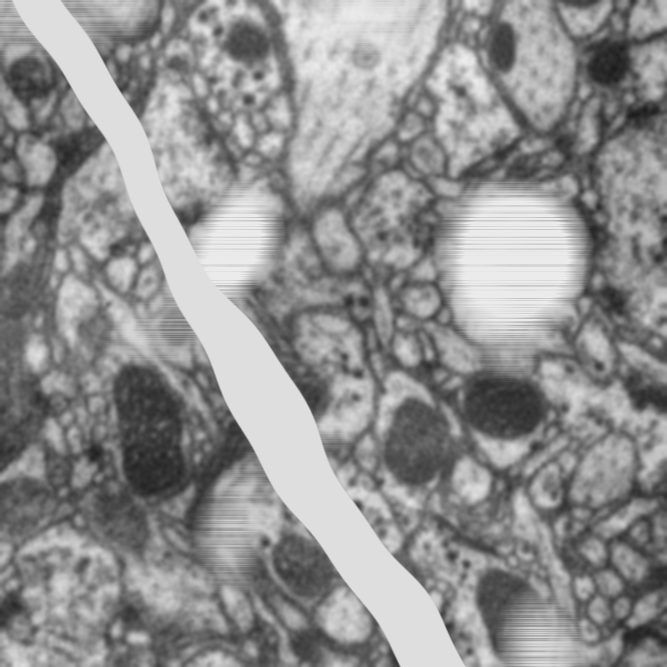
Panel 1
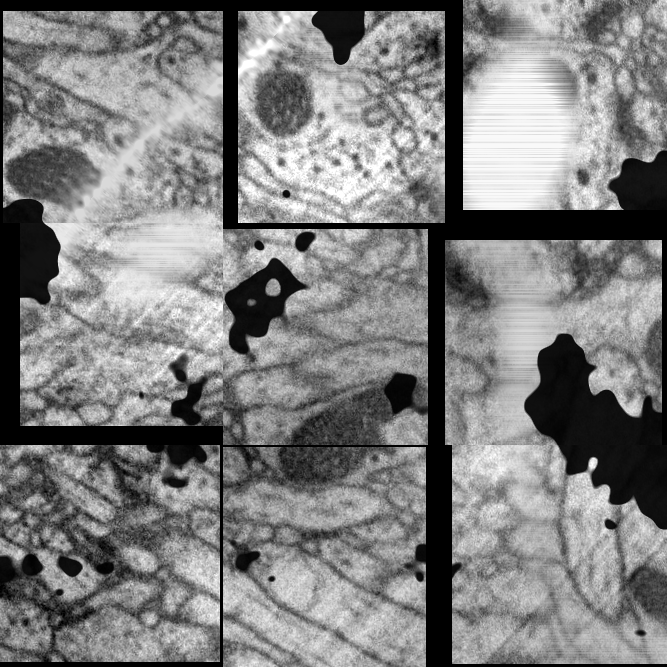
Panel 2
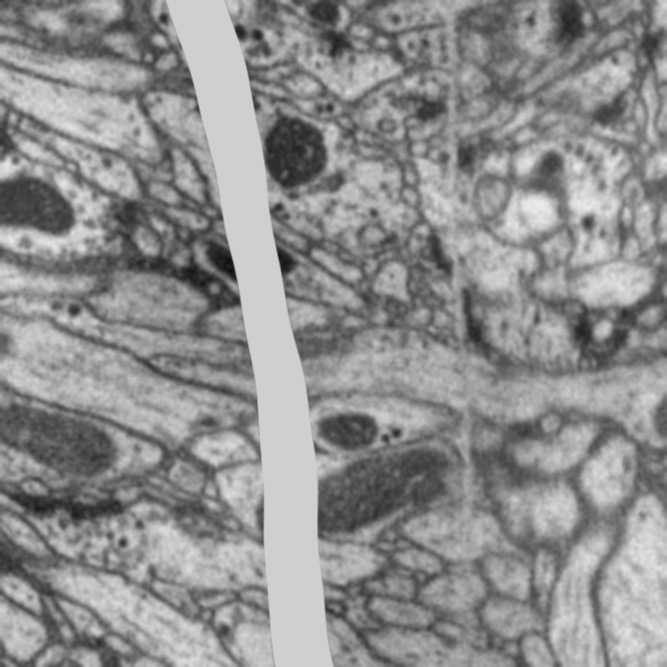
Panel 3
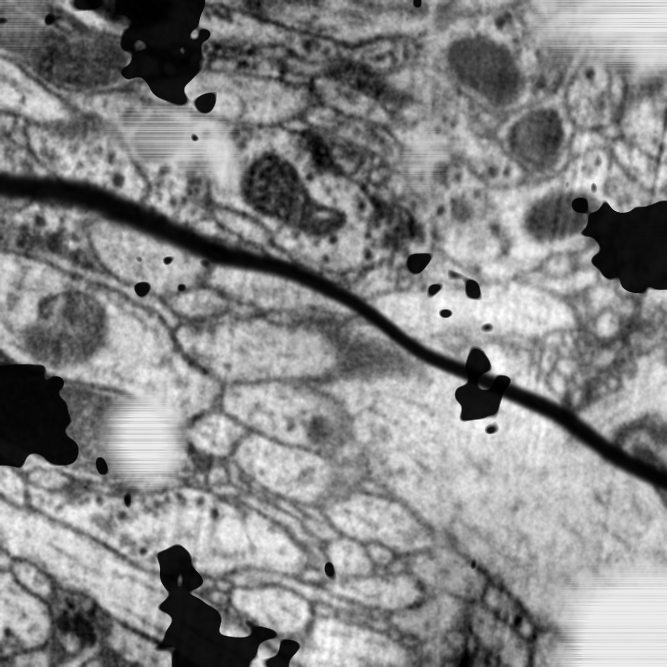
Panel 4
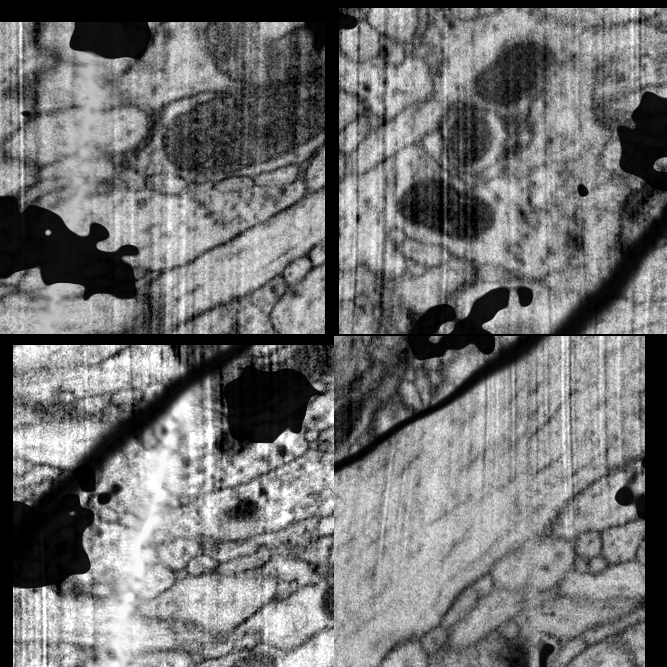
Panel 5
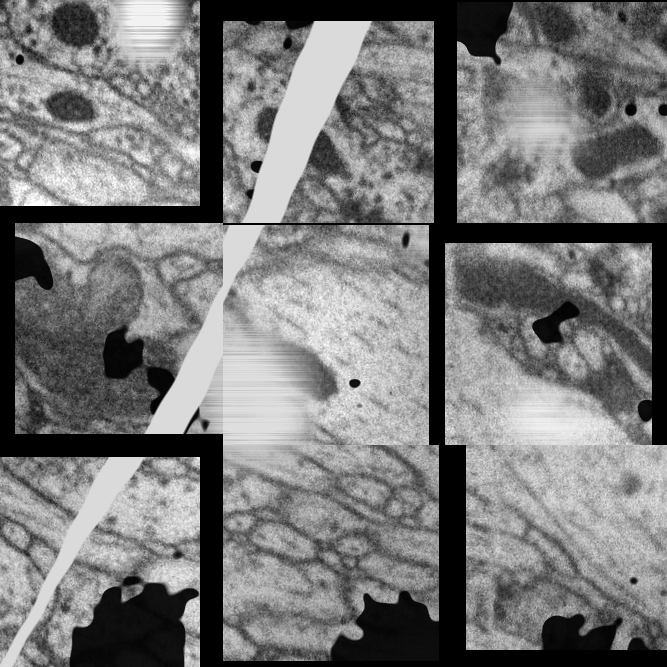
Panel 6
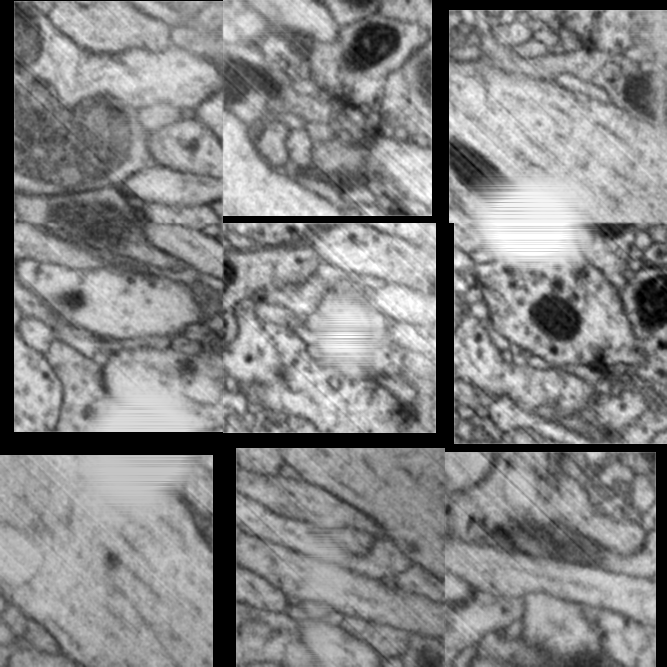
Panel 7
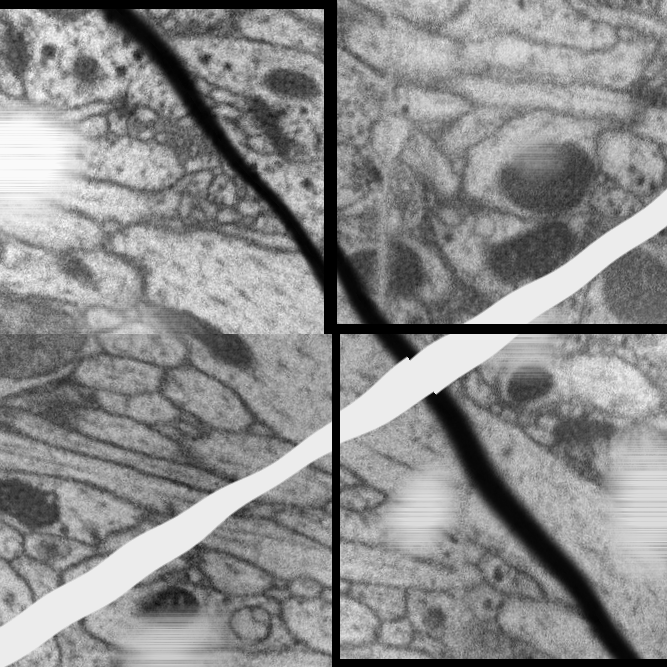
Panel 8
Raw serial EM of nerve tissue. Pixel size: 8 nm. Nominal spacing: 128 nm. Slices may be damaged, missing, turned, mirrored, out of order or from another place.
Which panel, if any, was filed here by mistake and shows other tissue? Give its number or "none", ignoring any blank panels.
1

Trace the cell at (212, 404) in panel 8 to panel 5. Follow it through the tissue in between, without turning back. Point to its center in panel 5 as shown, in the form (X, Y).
(48, 137)

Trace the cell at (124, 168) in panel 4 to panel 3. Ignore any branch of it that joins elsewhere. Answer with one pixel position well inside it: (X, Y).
(111, 174)

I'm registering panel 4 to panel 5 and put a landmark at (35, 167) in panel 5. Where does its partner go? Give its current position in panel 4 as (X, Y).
(286, 487)

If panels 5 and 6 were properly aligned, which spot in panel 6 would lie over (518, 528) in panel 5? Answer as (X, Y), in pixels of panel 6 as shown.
(508, 482)

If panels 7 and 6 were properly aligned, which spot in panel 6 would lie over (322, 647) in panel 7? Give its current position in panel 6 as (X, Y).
(340, 589)

